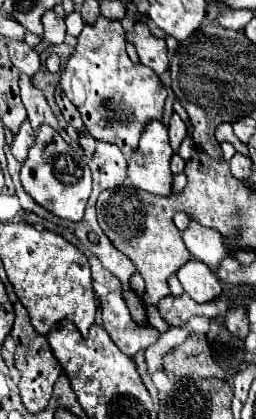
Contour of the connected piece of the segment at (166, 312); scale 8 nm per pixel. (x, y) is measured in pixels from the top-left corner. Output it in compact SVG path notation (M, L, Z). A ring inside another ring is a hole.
M188 294L166 296L158 302L158 312L168 322L168 326L184 326L194 316L216 318L226 310L228 310L228 294L222 294L212 304L196 304Z

